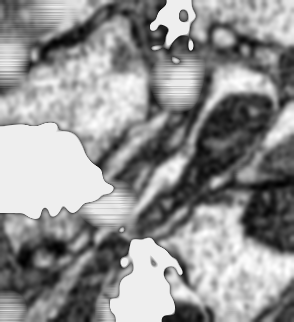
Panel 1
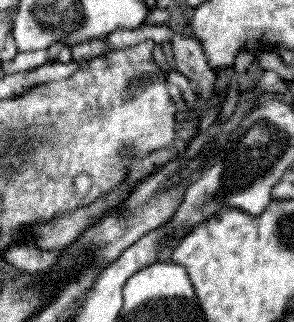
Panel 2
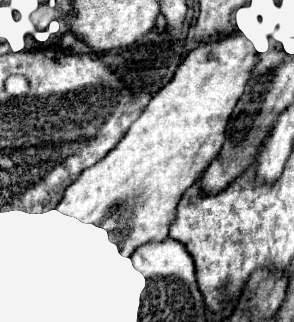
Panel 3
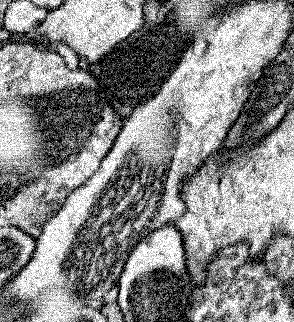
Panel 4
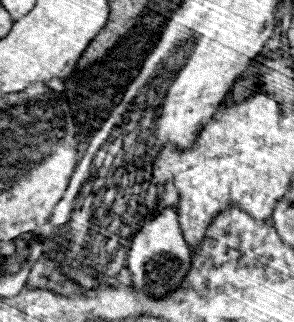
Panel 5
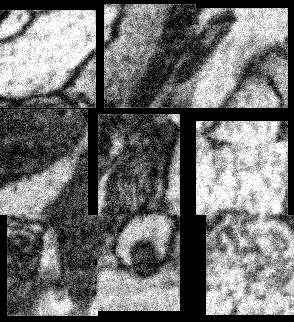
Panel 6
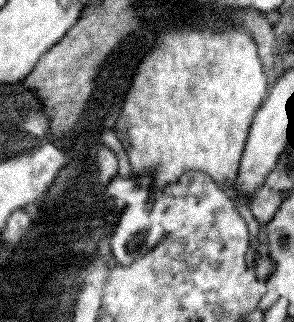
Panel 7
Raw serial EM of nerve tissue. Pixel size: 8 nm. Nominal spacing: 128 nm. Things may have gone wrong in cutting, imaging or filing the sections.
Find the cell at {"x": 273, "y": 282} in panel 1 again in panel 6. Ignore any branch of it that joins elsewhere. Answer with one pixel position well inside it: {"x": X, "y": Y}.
{"x": 251, "y": 172}

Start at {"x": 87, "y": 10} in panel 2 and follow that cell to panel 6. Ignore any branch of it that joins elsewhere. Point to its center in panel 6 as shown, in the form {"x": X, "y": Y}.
{"x": 14, "y": 23}

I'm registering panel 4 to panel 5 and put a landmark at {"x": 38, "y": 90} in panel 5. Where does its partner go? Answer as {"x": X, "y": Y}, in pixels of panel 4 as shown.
{"x": 67, "y": 81}

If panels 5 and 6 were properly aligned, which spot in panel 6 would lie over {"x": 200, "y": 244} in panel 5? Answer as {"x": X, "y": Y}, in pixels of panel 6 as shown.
{"x": 215, "y": 249}

